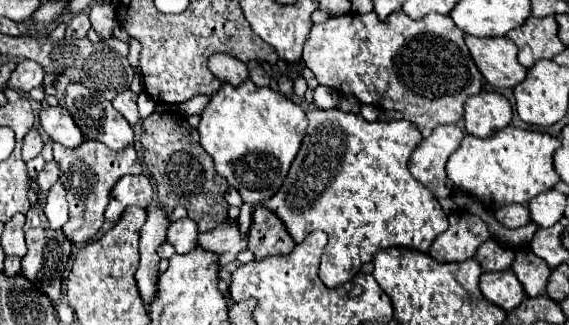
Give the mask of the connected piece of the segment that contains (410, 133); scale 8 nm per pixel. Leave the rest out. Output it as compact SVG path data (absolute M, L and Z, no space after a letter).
M311 110L307 112L307 120L307 134L283 186L261 204L283 220L295 242L301 242L313 230L323 230L327 234L328 242L318 272L323 284L327 288L337 288L353 280L361 266L369 262L375 252L385 248L397 246L427 252L435 236L445 232L447 216L437 198L423 184L419 184L407 168L411 152L423 138L421 132L417 132L417 128L413 128L407 120L367 122L359 114L347 114L341 110Z

